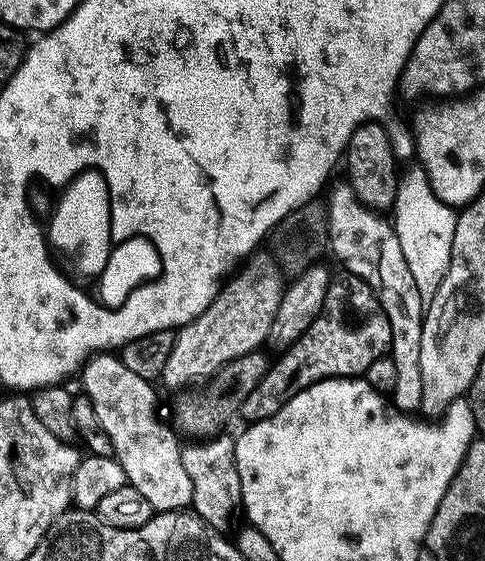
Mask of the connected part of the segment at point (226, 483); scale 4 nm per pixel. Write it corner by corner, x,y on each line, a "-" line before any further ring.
212,434
207,438
185,443
180,453
182,467
186,469
192,487
191,511
201,516
211,528
227,529
232,515
241,507
242,482
238,482
235,439
231,435
228,437
228,434

